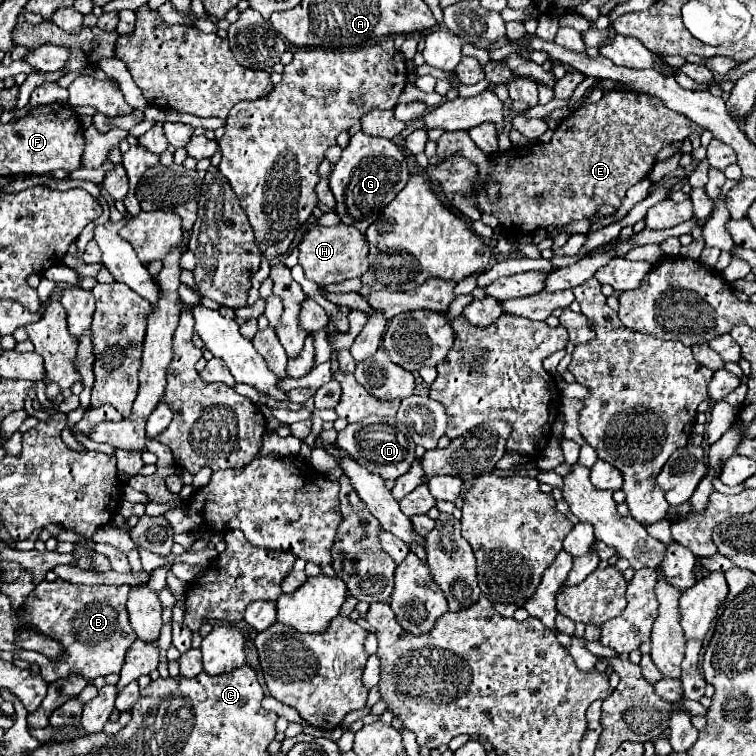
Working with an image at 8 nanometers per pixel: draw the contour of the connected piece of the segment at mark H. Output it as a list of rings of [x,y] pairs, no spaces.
[[[335,225],[335,227],[315,227],[305,233],[305,237],[299,243],[299,265],[305,271],[305,277],[319,283],[339,283],[345,279],[361,277],[367,269],[367,255],[369,255],[369,243],[361,231],[353,225]]]

